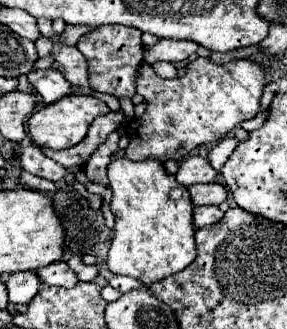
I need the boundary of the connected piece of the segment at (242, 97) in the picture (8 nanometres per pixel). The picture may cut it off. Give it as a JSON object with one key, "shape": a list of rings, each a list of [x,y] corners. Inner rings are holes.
{"shape":[[[196,58],[188,62],[184,76],[172,80],[156,76],[154,68],[146,62],[138,64],[136,92],[144,98],[146,112],[126,126],[126,136],[130,138],[130,144],[124,150],[126,158],[182,162],[196,146],[216,144],[238,124],[258,114],[262,88],[268,82],[270,78],[264,68],[250,60],[214,64],[208,58]]]}

